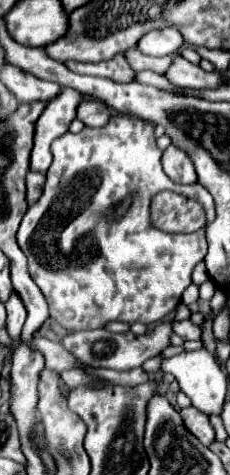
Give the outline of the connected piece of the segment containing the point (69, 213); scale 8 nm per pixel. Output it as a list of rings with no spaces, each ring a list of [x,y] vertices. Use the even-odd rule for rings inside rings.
[[[116,114],[108,120],[106,126],[102,128],[88,128],[84,126],[82,132],[78,134],[72,134],[72,132],[66,132],[64,136],[60,136],[58,140],[54,140],[52,144],[52,166],[48,168],[46,172],[46,186],[44,186],[44,194],[40,196],[40,200],[36,204],[32,204],[20,224],[20,230],[18,230],[18,246],[22,248],[22,252],[26,254],[28,258],[28,268],[30,268],[30,276],[32,280],[36,282],[36,286],[42,290],[46,302],[48,302],[48,308],[50,308],[50,318],[54,318],[62,328],[66,330],[94,330],[94,328],[104,328],[108,322],[114,322],[114,320],[120,320],[120,322],[128,322],[128,324],[134,324],[134,322],[142,322],[142,324],[154,324],[162,318],[166,318],[172,310],[176,310],[176,306],[180,304],[180,296],[182,292],[192,284],[192,270],[198,262],[204,260],[206,256],[206,236],[204,236],[204,230],[198,230],[194,234],[170,234],[170,232],[162,232],[158,230],[152,220],[150,220],[150,200],[154,198],[154,194],[158,192],[164,192],[164,190],[170,190],[170,192],[176,192],[176,194],[182,194],[182,196],[188,196],[196,202],[200,202],[204,206],[204,212],[206,212],[206,220],[212,222],[214,220],[214,200],[210,196],[210,192],[202,186],[202,184],[176,184],[172,182],[164,170],[162,170],[162,164],[160,164],[160,158],[162,158],[162,150],[156,146],[156,136],[154,136],[154,124],[146,122],[146,120],[140,120],[140,118],[134,118],[134,116],[128,116],[128,114]],[[132,194],[132,204],[128,208],[128,212],[120,218],[120,220],[114,220],[110,222],[106,218],[108,210],[112,210],[116,204],[120,204],[126,196]]]

